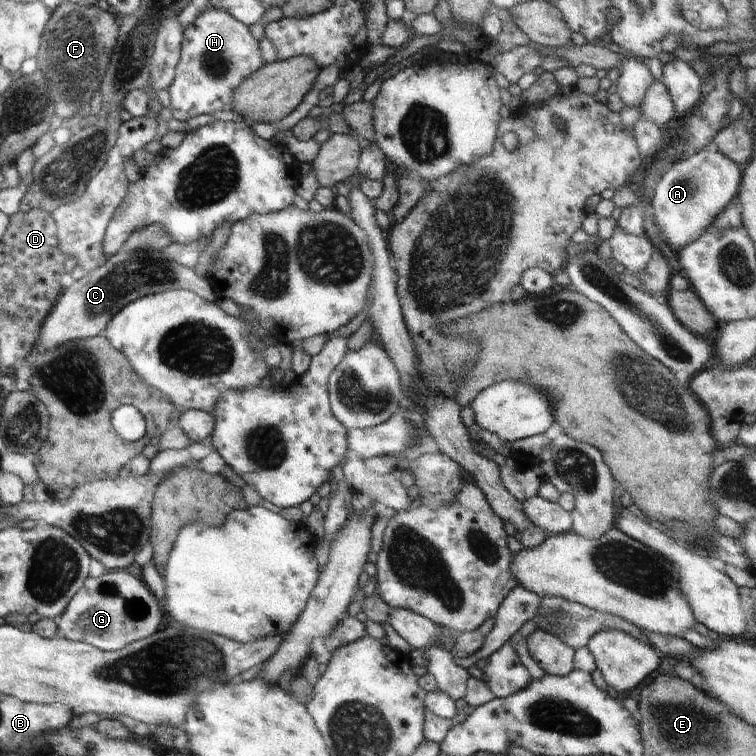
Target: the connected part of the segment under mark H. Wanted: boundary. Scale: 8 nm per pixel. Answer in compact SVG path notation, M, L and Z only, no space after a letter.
M213 5L204 7L200 16L183 30L180 58L175 68L174 78L168 88L172 118L183 122L199 114L212 115L213 112L220 112L220 110L232 110L234 90L264 65L259 42L252 37L244 23L230 16L230 13L224 8L215 8Z

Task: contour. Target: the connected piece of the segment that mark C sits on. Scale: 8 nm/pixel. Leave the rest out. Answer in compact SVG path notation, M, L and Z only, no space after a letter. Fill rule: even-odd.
M144 249L134 253L118 252L86 272L81 279L70 281L60 302L53 308L53 314L45 320L39 342L46 350L52 350L58 344L103 336L110 318L129 302L146 295L178 289L192 291L208 302L217 301L214 288L204 277L198 276L191 268L170 262L160 251Z

